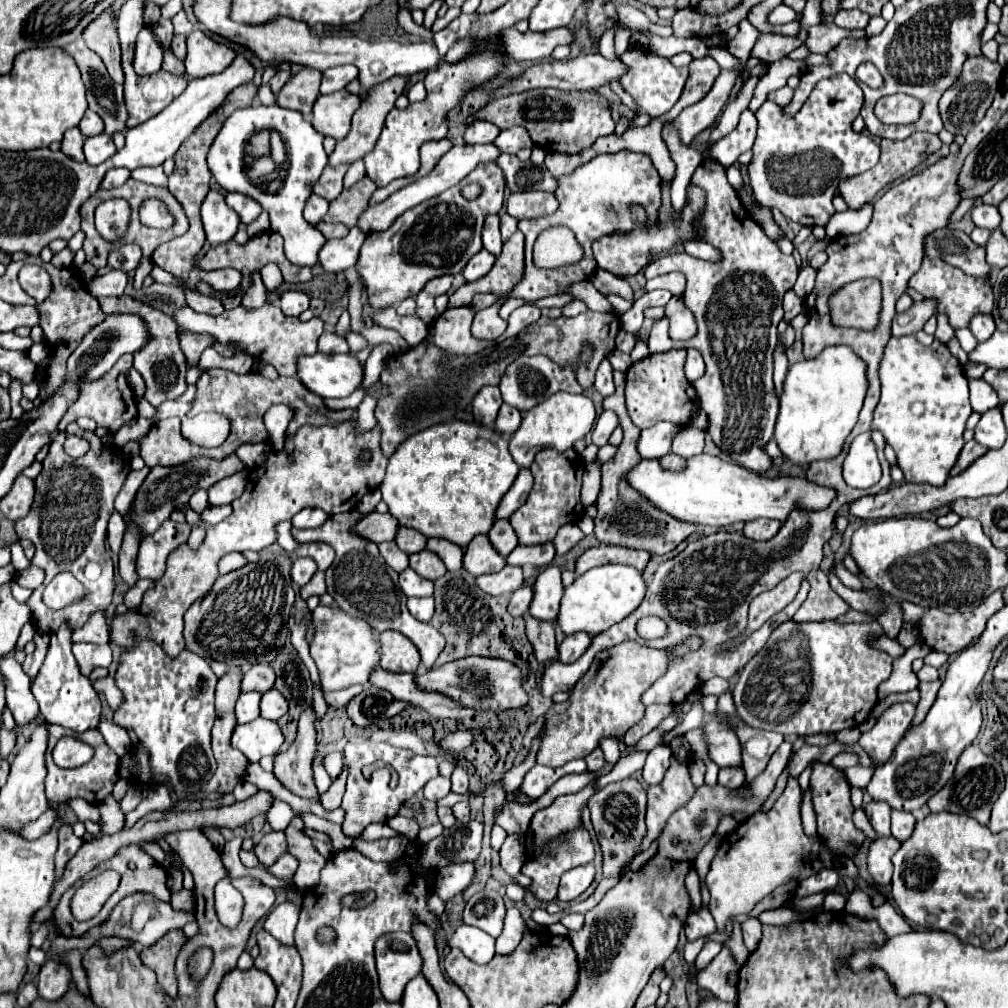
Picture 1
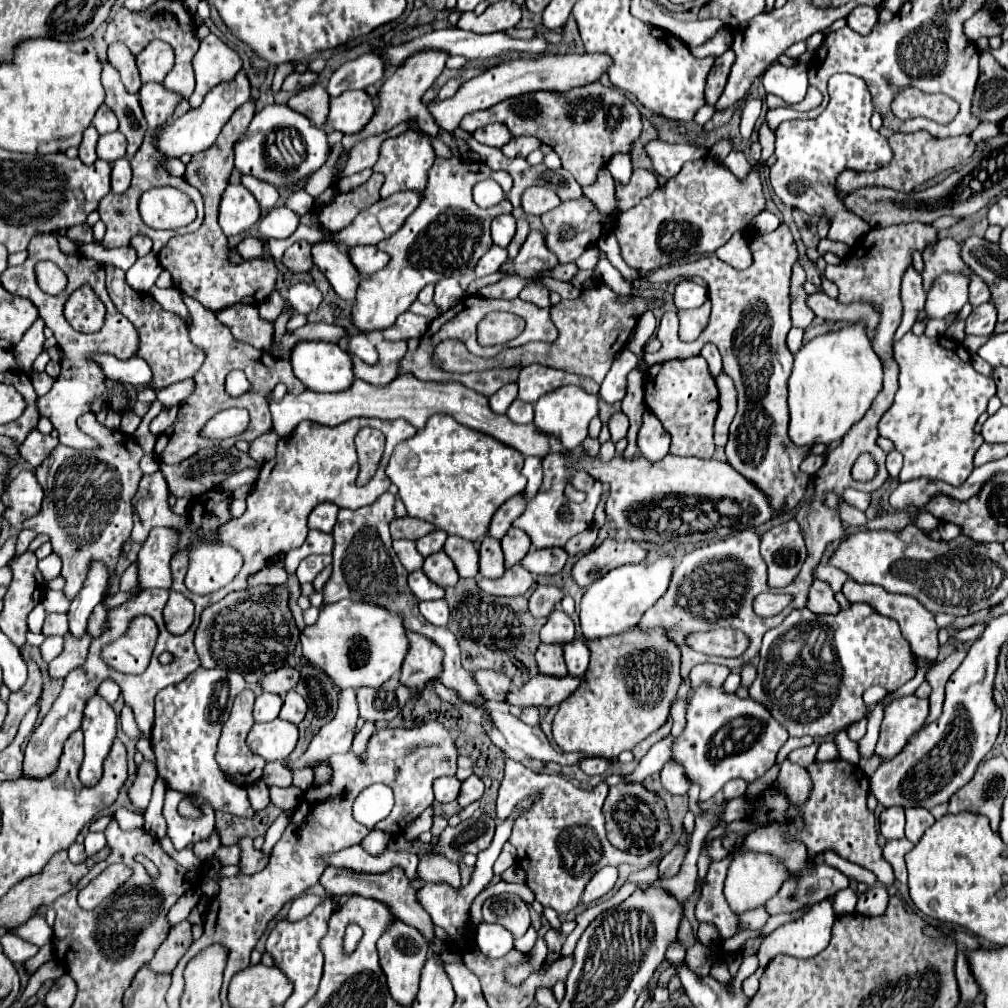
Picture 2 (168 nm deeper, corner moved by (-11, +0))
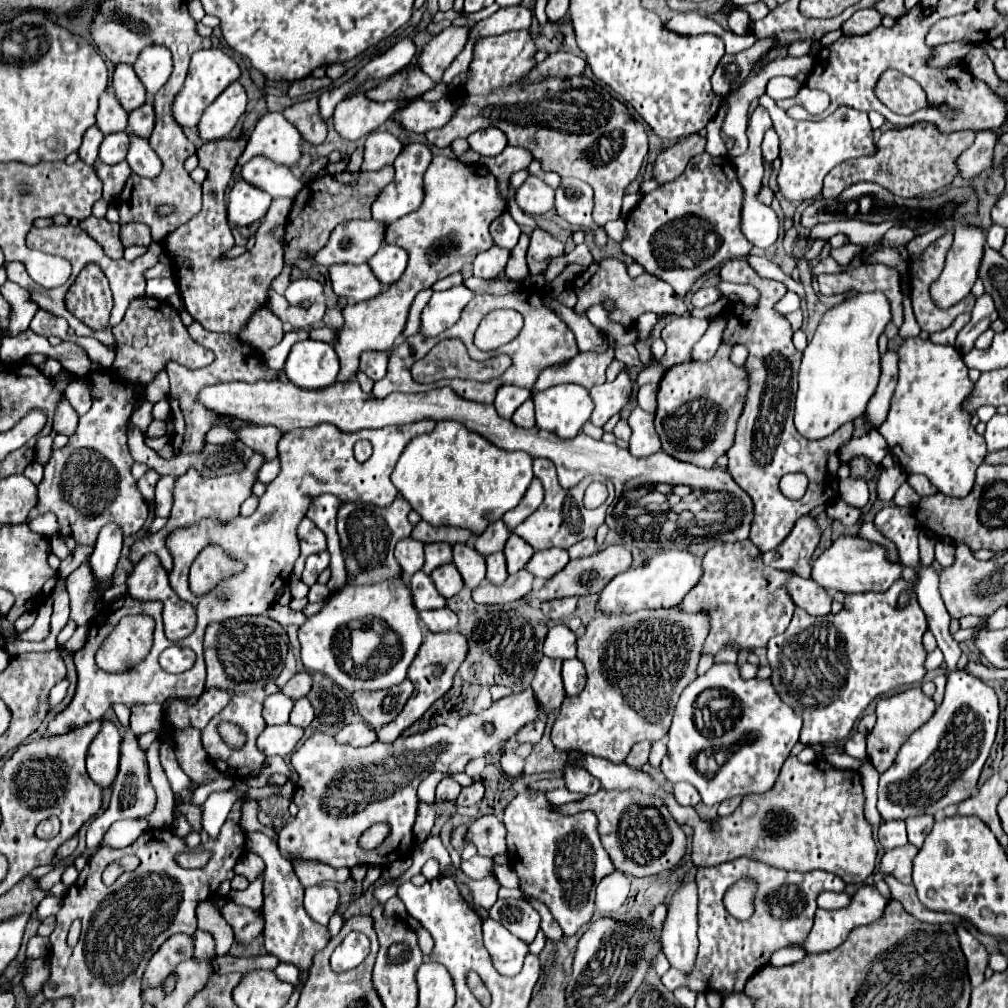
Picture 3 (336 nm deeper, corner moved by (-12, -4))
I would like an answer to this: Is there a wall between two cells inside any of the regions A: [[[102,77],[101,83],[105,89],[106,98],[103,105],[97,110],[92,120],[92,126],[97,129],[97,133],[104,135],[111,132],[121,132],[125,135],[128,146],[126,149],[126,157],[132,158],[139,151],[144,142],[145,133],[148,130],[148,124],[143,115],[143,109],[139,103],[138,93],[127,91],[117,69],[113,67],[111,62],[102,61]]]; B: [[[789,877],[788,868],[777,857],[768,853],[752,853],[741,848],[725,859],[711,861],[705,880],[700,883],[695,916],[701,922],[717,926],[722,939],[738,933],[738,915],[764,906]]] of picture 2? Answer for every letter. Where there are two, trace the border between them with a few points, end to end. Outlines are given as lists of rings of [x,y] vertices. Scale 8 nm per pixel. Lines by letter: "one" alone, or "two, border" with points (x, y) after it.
A: two, border (103, 103), (116, 117), (118, 130)
B: two, border (731, 854), (721, 890), (729, 908), (738, 914)

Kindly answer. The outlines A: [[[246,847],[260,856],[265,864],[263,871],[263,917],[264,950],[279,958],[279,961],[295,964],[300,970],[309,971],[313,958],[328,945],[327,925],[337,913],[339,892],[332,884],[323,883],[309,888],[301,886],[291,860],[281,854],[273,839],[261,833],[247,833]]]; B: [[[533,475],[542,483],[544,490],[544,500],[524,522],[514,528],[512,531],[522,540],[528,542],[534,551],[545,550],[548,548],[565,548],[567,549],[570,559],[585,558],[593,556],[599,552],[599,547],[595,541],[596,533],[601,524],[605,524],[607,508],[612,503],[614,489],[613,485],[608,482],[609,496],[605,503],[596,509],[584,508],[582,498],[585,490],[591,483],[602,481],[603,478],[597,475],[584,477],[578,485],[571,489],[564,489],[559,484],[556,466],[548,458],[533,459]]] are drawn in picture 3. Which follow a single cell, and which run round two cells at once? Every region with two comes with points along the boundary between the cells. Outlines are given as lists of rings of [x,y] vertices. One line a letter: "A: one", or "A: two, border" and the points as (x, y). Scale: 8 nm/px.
A: two, border (305, 888), (302, 899), (303, 908), (313, 920), (326, 926)
B: two, border (594, 539), (587, 537), (566, 548)

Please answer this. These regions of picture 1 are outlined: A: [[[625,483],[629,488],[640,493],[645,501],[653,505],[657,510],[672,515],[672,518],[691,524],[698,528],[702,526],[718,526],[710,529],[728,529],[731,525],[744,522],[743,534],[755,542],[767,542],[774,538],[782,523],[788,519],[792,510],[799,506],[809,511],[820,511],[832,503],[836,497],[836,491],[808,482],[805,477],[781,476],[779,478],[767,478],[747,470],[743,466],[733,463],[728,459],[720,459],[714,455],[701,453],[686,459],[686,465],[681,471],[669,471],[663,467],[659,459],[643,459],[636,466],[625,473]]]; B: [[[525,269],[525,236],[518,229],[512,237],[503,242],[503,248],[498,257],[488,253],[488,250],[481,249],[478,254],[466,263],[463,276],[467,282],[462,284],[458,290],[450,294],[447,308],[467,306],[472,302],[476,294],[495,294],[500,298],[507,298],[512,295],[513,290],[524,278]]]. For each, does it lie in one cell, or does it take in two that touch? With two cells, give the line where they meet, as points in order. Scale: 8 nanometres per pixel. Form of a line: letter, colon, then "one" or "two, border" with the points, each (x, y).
A: two, border (782, 522), (773, 518), (757, 518), (745, 523)
B: two, border (496, 257), (485, 274), (474, 281), (467, 281)

